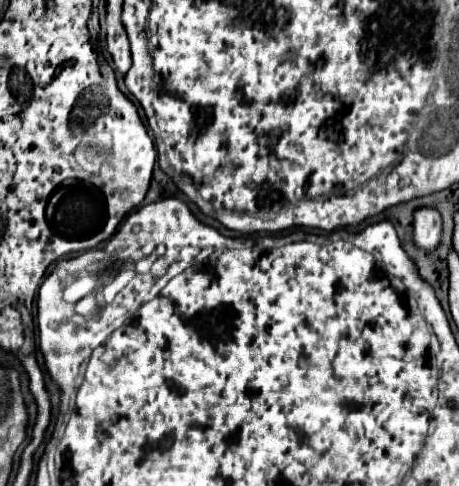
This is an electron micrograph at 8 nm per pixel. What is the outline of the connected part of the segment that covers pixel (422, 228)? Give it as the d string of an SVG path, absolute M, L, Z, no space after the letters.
M419 207L415 211L415 243L425 249L433 251L441 239L441 215L435 207Z

